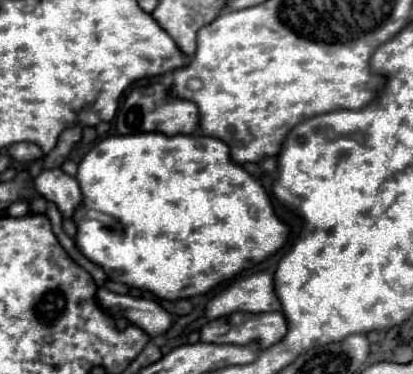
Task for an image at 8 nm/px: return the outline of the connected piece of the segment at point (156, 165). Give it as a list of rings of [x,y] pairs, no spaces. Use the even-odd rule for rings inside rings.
[[[159,132],[109,136],[109,138],[101,140],[89,154],[85,154],[85,158],[81,160],[79,170],[77,170],[77,180],[79,180],[79,188],[83,192],[83,206],[77,210],[77,214],[73,218],[75,224],[77,224],[75,242],[77,242],[79,250],[91,262],[97,262],[111,276],[111,280],[133,286],[133,288],[139,288],[139,290],[153,292],[157,298],[183,300],[183,298],[189,298],[189,296],[193,298],[193,296],[199,296],[199,294],[207,294],[213,288],[217,288],[221,282],[231,280],[233,276],[247,270],[249,266],[255,266],[255,264],[271,258],[279,248],[283,248],[283,244],[287,240],[287,234],[289,234],[289,228],[275,214],[271,198],[267,196],[261,180],[251,176],[237,162],[233,162],[231,154],[229,154],[229,146],[219,138],[211,138],[211,136],[203,136],[203,134],[163,136]]]

